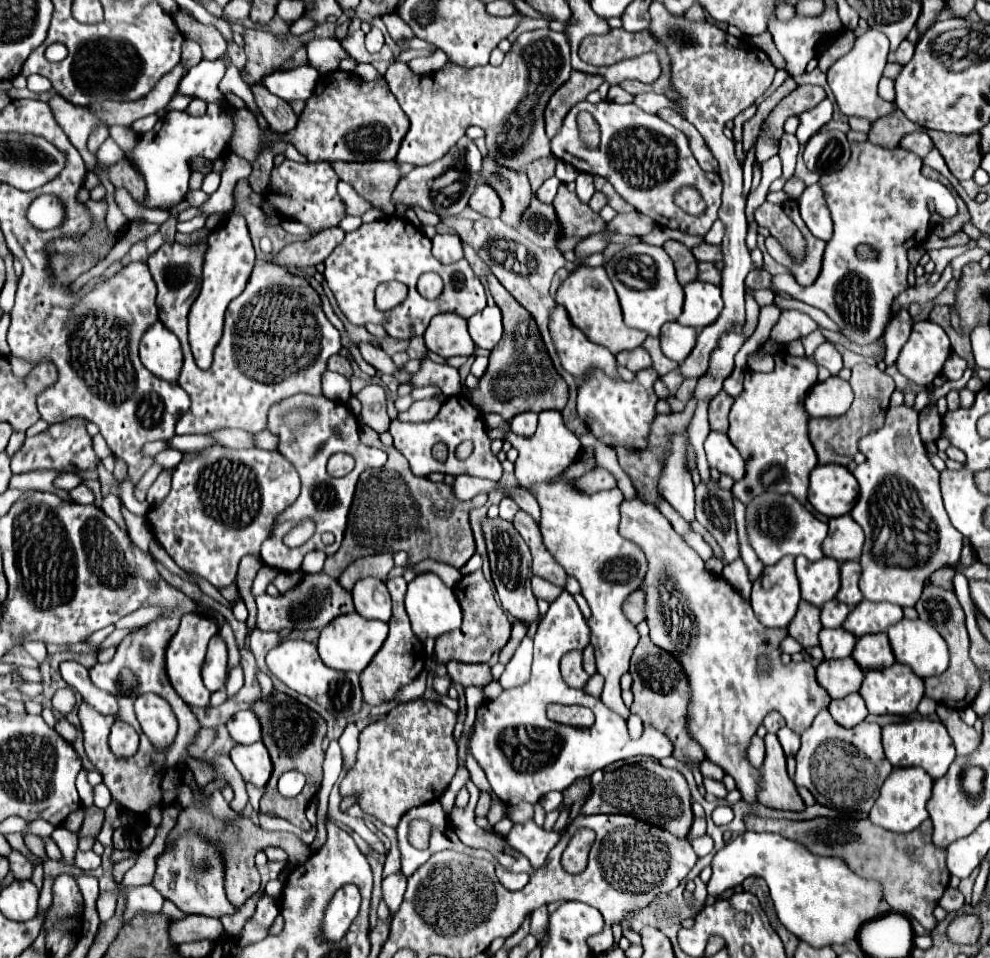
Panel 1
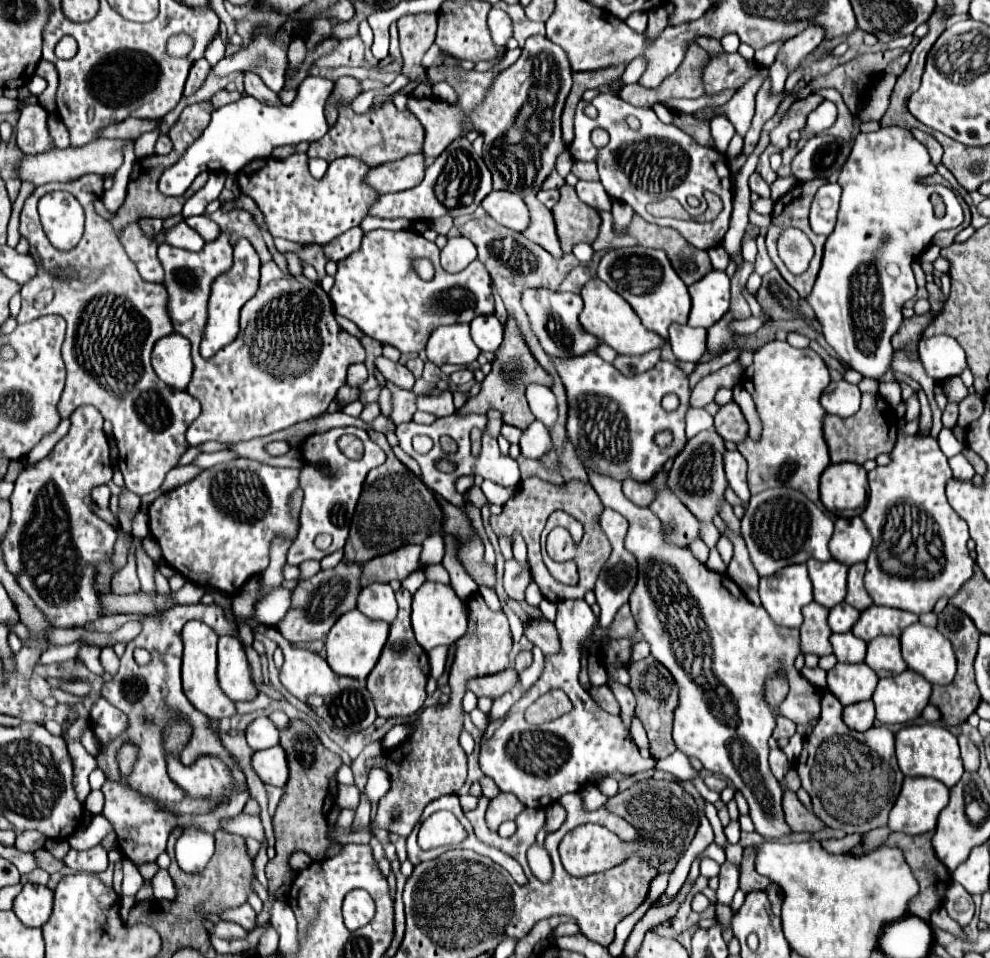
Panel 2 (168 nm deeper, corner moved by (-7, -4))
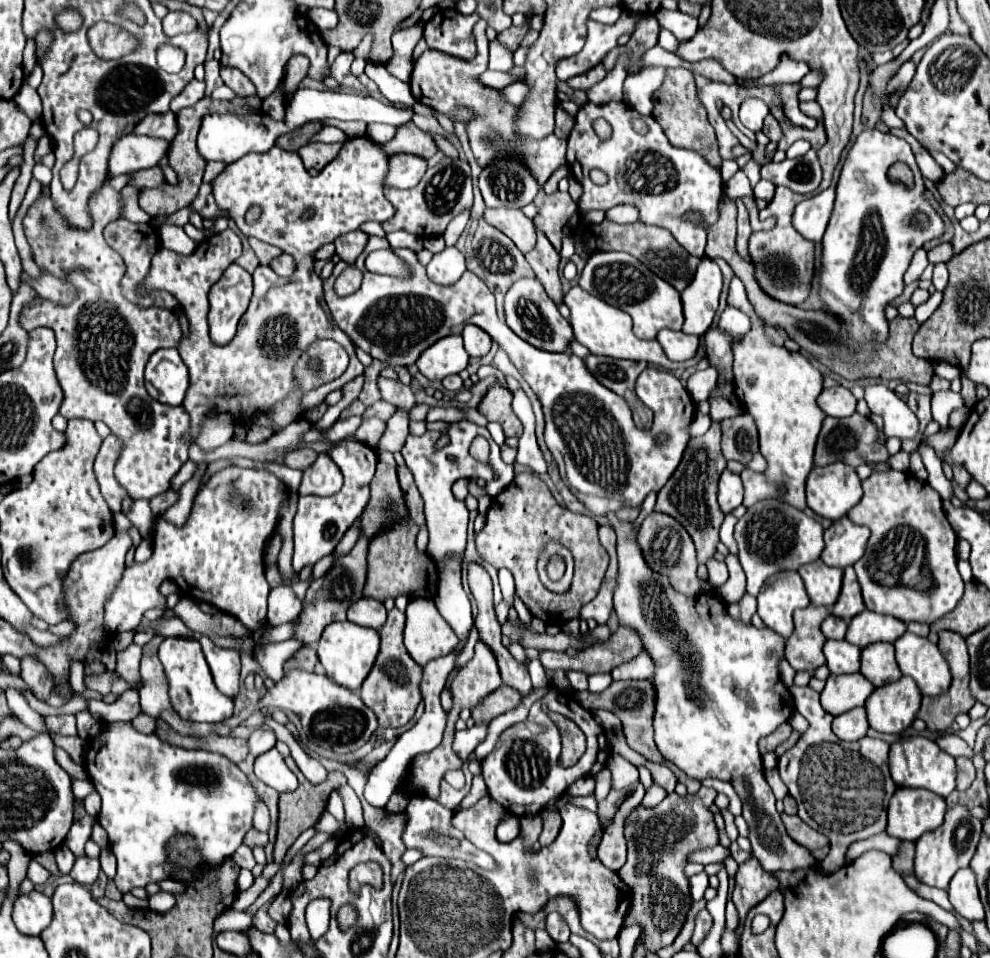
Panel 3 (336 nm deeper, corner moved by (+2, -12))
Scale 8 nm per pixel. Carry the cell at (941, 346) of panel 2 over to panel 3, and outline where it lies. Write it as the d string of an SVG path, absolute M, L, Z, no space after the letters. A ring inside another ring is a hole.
M937 361L937 363L933 363L933 371L935 371L935 375L939 375L939 377L943 377L947 381L959 377L959 369L953 367L953 365L949 365L949 363L939 363Z

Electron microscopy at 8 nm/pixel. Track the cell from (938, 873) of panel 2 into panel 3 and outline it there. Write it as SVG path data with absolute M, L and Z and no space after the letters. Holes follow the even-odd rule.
M903 841L899 855L893 857L893 867L895 871L903 871L903 873L913 873L913 857L915 857L915 843L911 841Z

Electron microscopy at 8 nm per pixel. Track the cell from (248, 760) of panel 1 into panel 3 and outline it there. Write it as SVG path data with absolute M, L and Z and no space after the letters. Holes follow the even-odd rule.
M271 749L255 759L255 775L279 793L297 789L297 777L289 771L277 749Z

